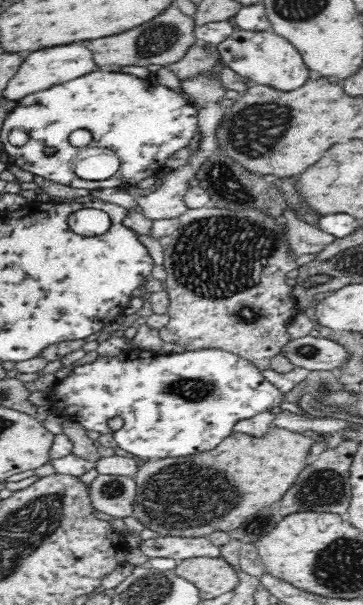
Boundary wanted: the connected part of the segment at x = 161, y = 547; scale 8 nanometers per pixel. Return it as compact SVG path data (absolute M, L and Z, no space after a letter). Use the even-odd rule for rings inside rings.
M162 536L143 541L139 549L148 558L174 558L178 561L191 557L221 557L219 547L208 537Z

